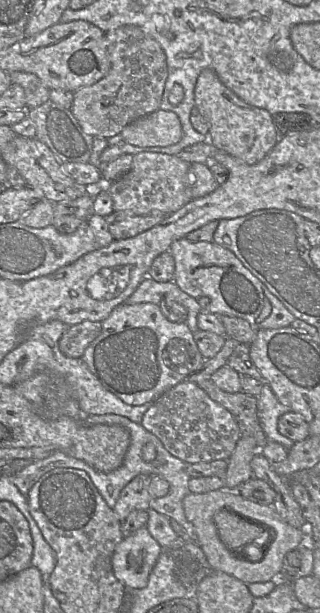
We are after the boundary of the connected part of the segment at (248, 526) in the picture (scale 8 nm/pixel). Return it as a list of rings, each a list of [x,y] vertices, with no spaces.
[[[228,509],[218,510],[214,514],[214,523],[221,542],[229,550],[236,550],[240,554],[236,556],[238,559],[247,562],[259,562],[263,559],[257,539],[264,542],[262,549],[266,549],[270,543],[269,534],[259,527],[263,523],[254,519],[243,520]]]

